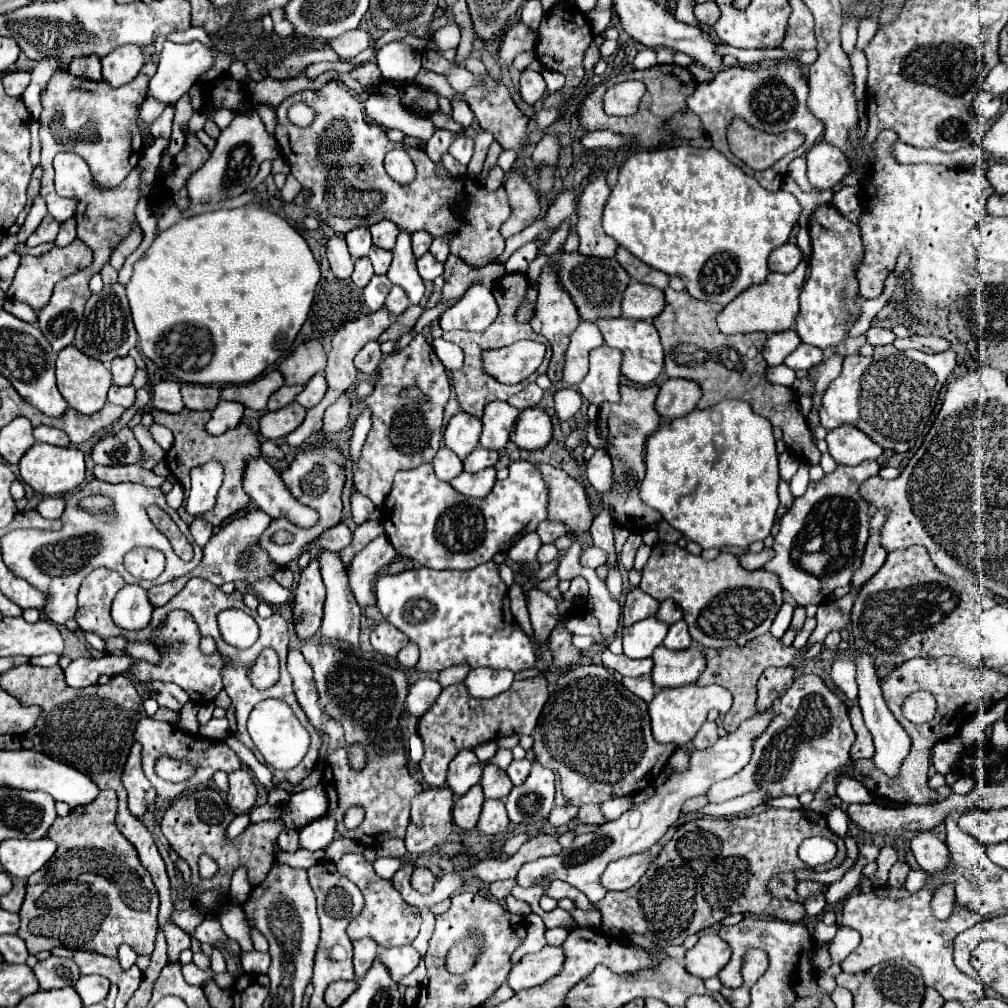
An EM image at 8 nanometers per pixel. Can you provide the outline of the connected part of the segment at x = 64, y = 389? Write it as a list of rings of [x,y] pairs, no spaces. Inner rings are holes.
[[[66,346],[58,354],[56,380],[58,380],[58,390],[64,396],[64,400],[68,402],[68,406],[82,412],[82,414],[98,412],[106,404],[106,392],[112,386],[110,370],[102,362],[78,352],[78,348],[74,348],[74,346]]]

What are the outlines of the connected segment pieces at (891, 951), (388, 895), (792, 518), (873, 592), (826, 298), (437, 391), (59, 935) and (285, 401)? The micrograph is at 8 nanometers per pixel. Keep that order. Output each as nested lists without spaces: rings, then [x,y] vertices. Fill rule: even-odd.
[[[872,888],[870,892],[854,892],[842,902],[842,922],[840,926],[848,926],[860,932],[860,946],[840,962],[844,972],[864,972],[880,962],[888,962],[894,958],[906,958],[914,966],[920,968],[926,984],[942,994],[944,1000],[960,1000],[960,1002],[976,1002],[984,996],[982,984],[966,974],[962,974],[954,964],[954,938],[966,928],[974,926],[980,916],[964,910],[960,904],[954,904],[954,910],[948,920],[938,920],[934,912],[930,912],[930,900],[934,898],[934,890],[922,888],[914,894],[904,888]]]
[[[350,852],[350,854],[344,854],[338,862],[336,862],[336,868],[342,876],[346,876],[350,882],[354,882],[362,896],[364,896],[364,908],[362,912],[348,924],[348,936],[352,940],[360,940],[364,936],[370,936],[374,938],[382,948],[392,948],[392,946],[404,946],[404,944],[410,944],[418,932],[420,932],[420,914],[414,906],[410,904],[400,904],[398,908],[398,892],[396,888],[392,886],[390,880],[384,880],[380,878],[374,868],[366,862],[366,858],[358,852]]]
[[[866,460],[858,466],[838,466],[830,476],[824,476],[820,482],[810,482],[804,496],[794,498],[792,508],[782,516],[780,520],[780,532],[774,538],[774,552],[776,556],[772,560],[768,560],[764,564],[764,570],[774,572],[780,576],[780,582],[784,586],[784,590],[790,592],[790,596],[796,602],[810,602],[810,604],[822,604],[826,600],[826,596],[844,584],[850,584],[850,578],[854,574],[854,570],[858,570],[858,564],[862,562],[862,552],[864,552],[864,544],[868,540],[868,504],[858,496],[858,486],[878,474],[880,466],[876,460]],[[804,552],[828,552],[828,562],[824,566],[824,570],[820,574],[810,574],[806,570],[800,568],[800,554]]]
[[[910,546],[902,552],[890,552],[884,566],[864,584],[852,608],[854,650],[874,658],[876,676],[886,680],[900,664],[910,658],[944,656],[944,626],[954,608],[968,606],[970,598],[958,582],[934,570],[928,552],[922,546]]]
[[[832,204],[820,206],[814,212],[814,216],[810,218],[808,226],[810,226],[808,232],[810,232],[810,240],[812,240],[810,276],[806,278],[802,294],[800,294],[800,312],[796,316],[796,332],[804,344],[812,344],[816,348],[826,348],[826,346],[832,346],[832,344],[846,340],[846,326],[842,322],[848,320],[848,312],[854,310],[860,314],[860,310],[854,304],[854,298],[858,296],[858,280],[854,276],[854,268],[856,268],[856,260],[862,260],[864,246],[860,240],[860,226],[848,222]],[[842,292],[846,292],[846,302],[840,300]]]
[[[422,334],[414,336],[402,352],[386,356],[380,368],[382,370],[380,378],[374,384],[374,392],[350,410],[350,416],[354,420],[364,406],[372,408],[372,430],[362,448],[360,462],[354,466],[354,488],[356,492],[368,496],[376,506],[380,506],[388,496],[394,474],[398,470],[412,470],[420,464],[432,462],[434,454],[440,448],[442,410],[450,396],[446,368]],[[406,386],[418,386],[422,392],[428,392],[430,400],[426,404],[414,404],[414,400],[396,398],[396,392]]]
[[[102,790],[92,804],[72,810],[66,818],[56,818],[50,826],[48,838],[56,840],[58,850],[46,868],[28,878],[26,900],[20,910],[22,924],[18,936],[26,942],[30,954],[52,950],[52,946],[64,946],[70,950],[90,950],[104,956],[116,956],[120,944],[132,946],[136,954],[152,954],[159,930],[158,893],[148,870],[142,868],[136,856],[136,848],[120,834],[114,818],[116,794]]]
[[[290,384],[282,386],[280,390],[276,390],[276,392],[270,396],[270,400],[268,400],[268,410],[278,410],[278,408],[288,406],[290,402],[296,400],[296,396],[302,392],[302,388],[304,388],[304,386],[290,386]]]

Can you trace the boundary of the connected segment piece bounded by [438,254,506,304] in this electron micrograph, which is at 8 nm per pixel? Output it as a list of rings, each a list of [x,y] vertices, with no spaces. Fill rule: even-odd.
[[[454,254],[448,256],[444,266],[446,266],[446,270],[444,270],[446,284],[444,284],[444,292],[442,292],[442,298],[438,304],[448,304],[450,300],[462,298],[468,292],[468,288],[472,288],[474,284],[495,284],[502,274],[506,274],[502,265],[496,262],[474,269]]]

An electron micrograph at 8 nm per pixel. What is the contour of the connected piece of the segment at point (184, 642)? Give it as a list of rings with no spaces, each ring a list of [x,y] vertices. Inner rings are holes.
[[[172,610],[166,620],[154,630],[150,642],[160,652],[160,664],[150,664],[146,660],[136,660],[130,668],[130,674],[134,674],[142,682],[162,680],[162,682],[174,682],[182,690],[188,692],[190,700],[198,706],[212,702],[218,692],[222,690],[222,668],[226,666],[226,658],[222,658],[220,652],[204,654],[200,650],[200,630],[194,622],[194,618],[184,610]]]

